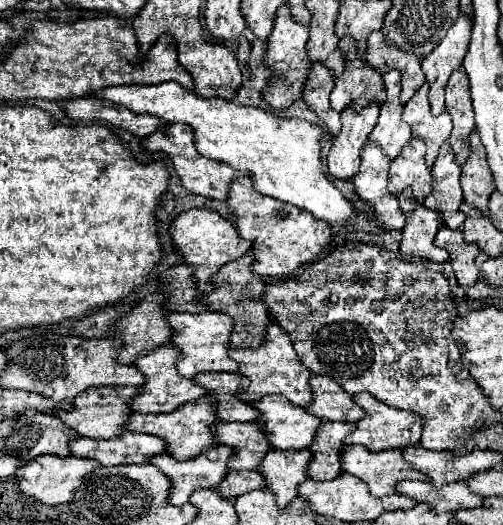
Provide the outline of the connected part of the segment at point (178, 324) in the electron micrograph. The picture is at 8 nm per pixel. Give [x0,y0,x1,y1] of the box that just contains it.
[168,313,238,379]

